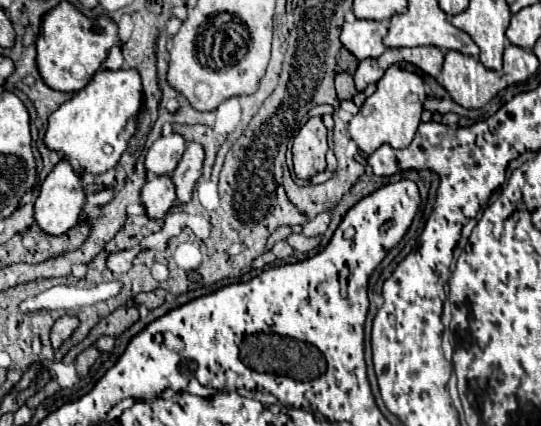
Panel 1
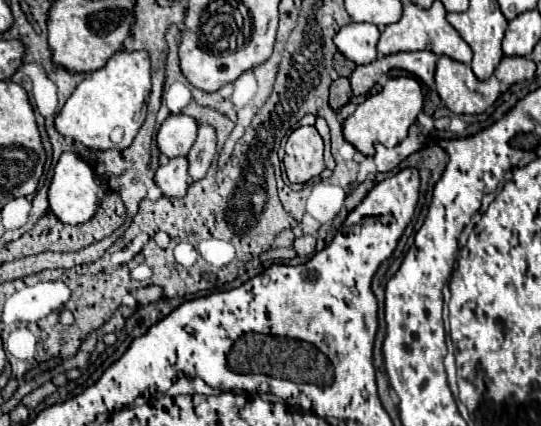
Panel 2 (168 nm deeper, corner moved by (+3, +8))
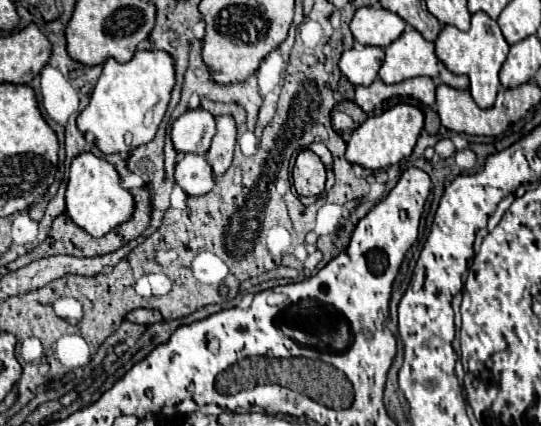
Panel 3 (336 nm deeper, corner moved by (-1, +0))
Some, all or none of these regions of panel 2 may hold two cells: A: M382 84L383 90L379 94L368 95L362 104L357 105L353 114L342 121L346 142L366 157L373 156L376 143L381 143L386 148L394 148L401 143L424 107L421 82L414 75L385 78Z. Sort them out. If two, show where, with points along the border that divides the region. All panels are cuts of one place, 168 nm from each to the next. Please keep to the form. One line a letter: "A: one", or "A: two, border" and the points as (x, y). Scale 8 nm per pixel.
A: one

